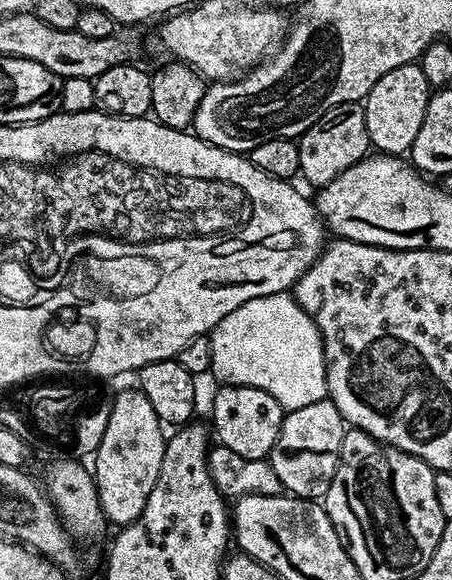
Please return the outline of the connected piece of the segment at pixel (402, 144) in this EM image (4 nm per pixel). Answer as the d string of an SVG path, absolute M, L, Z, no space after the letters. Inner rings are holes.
M419 64L393 68L393 72L385 72L385 76L373 84L363 102L363 111L369 140L379 154L403 156L410 151L413 140L417 140L421 120L425 120L425 108L432 93L433 87L425 80L425 72Z

